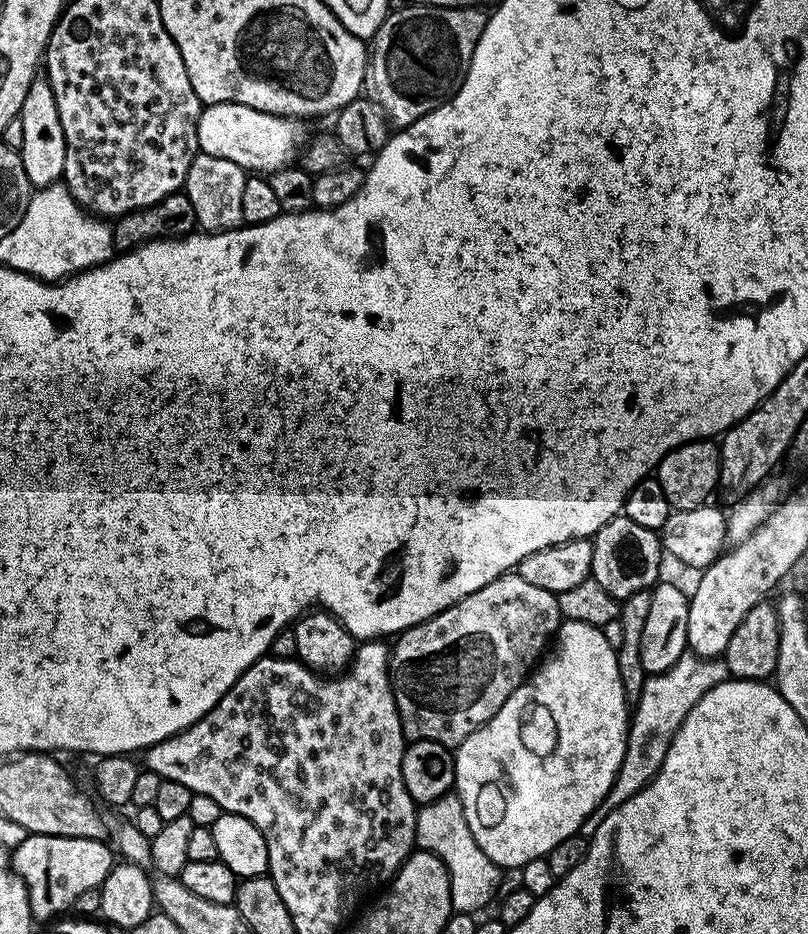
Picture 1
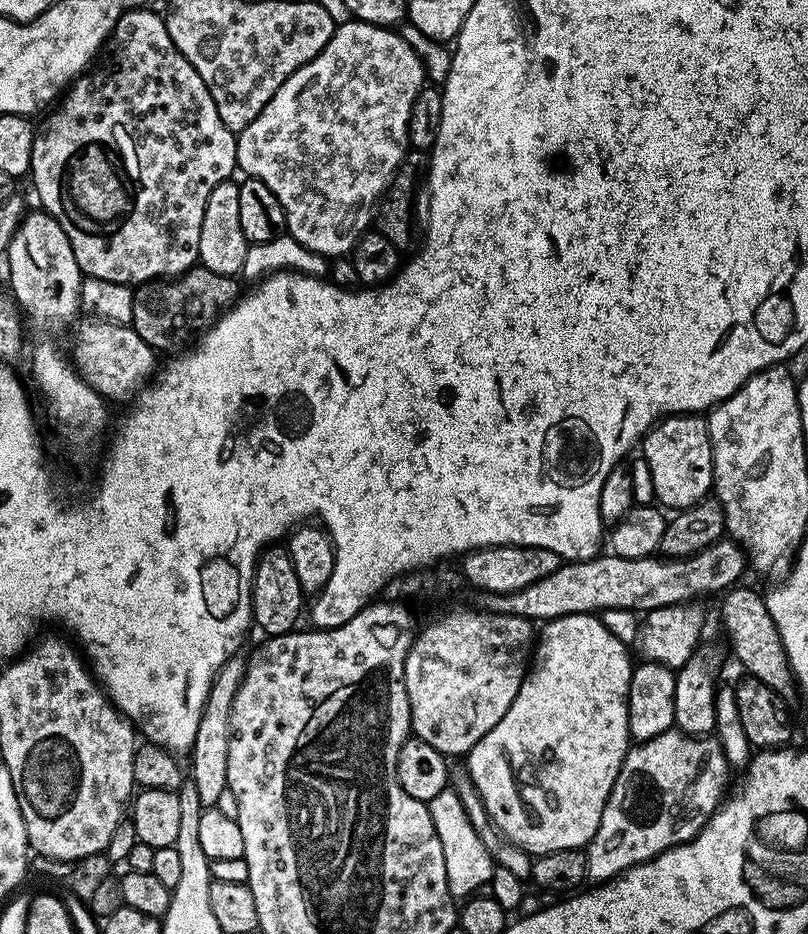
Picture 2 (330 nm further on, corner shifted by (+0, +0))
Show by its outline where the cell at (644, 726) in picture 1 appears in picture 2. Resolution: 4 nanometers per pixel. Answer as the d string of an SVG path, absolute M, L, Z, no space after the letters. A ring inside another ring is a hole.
M673 730L633 743L624 756L618 778L610 790L610 798L602 810L602 822L598 822L594 838L586 845L588 880L613 880L628 868L652 860L667 848L693 840L725 799L724 783L728 780L728 772L730 765L726 754L720 741L712 734L690 736L686 732Z

